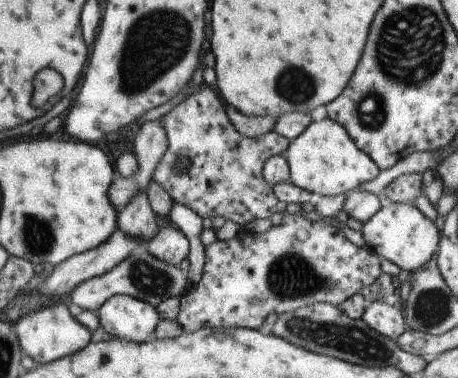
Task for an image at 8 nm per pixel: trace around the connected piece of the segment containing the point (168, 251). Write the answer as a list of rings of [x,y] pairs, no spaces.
[[[172,227],[158,229],[144,247],[151,257],[176,267],[189,253],[186,237],[178,229],[172,229]]]

